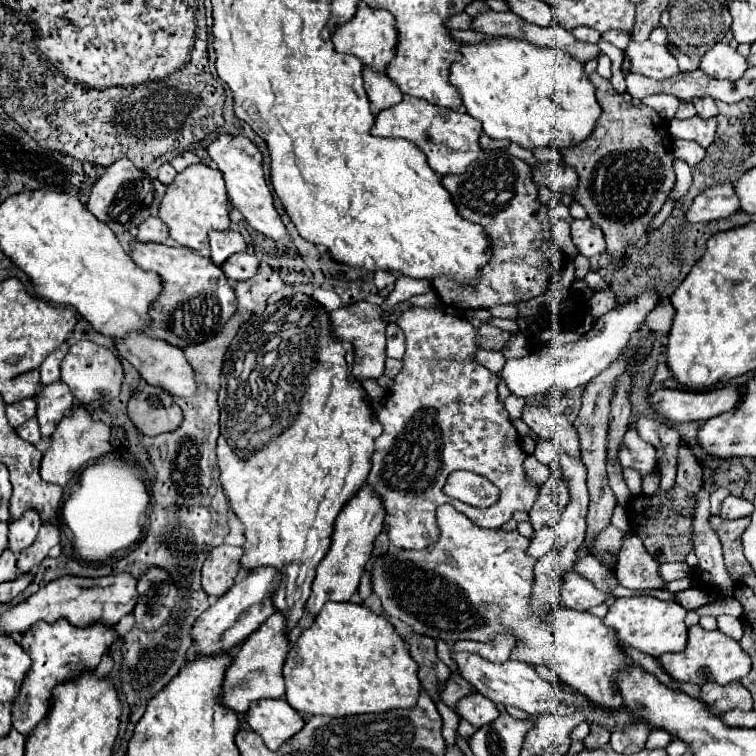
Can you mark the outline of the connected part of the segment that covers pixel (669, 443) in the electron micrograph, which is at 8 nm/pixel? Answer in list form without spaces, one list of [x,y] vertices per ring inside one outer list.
[[[639,415],[635,421],[635,429],[639,435],[649,441],[657,449],[657,465],[661,469],[661,485],[659,489],[669,491],[675,483],[675,467],[677,467],[677,451],[679,451],[679,433],[675,427],[665,421],[657,421],[645,415]]]

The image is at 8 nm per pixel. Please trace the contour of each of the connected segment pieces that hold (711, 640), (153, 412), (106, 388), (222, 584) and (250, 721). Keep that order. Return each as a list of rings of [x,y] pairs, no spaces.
[[[701,625],[689,627],[687,647],[683,651],[663,653],[657,659],[661,667],[669,673],[669,677],[675,679],[677,683],[697,683],[697,685],[703,685],[709,681],[715,681],[719,685],[739,681],[749,673],[749,667],[751,667],[749,655],[741,649],[741,645],[735,639],[723,635],[719,629],[705,631]]]
[[[141,383],[133,391],[127,403],[127,415],[143,435],[161,435],[173,431],[183,419],[181,407],[173,401],[169,391],[147,383]]]
[[[77,341],[69,349],[69,355],[61,361],[61,381],[69,385],[73,397],[79,403],[89,405],[91,401],[99,401],[103,397],[115,399],[119,395],[121,383],[123,383],[123,367],[121,367],[121,361],[109,349],[93,341]]]
[[[219,545],[207,555],[201,569],[201,585],[209,597],[221,597],[229,591],[239,575],[241,555],[243,549],[231,545]]]
[[[283,699],[255,701],[245,713],[245,721],[269,749],[277,749],[305,725],[301,715]]]

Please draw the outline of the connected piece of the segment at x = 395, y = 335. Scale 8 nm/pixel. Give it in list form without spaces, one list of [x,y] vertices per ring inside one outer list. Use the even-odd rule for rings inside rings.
[[[389,323],[385,335],[387,335],[387,357],[401,359],[403,353],[405,353],[405,339],[403,339],[403,333],[399,331],[399,327],[397,327],[395,323]]]

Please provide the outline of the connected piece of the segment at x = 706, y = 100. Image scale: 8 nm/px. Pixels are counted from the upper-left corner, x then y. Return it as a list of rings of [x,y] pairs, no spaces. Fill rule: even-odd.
[[[695,97],[693,99],[693,105],[695,105],[697,113],[703,119],[709,119],[709,117],[715,117],[717,115],[717,105],[715,105],[715,99],[713,97]]]

